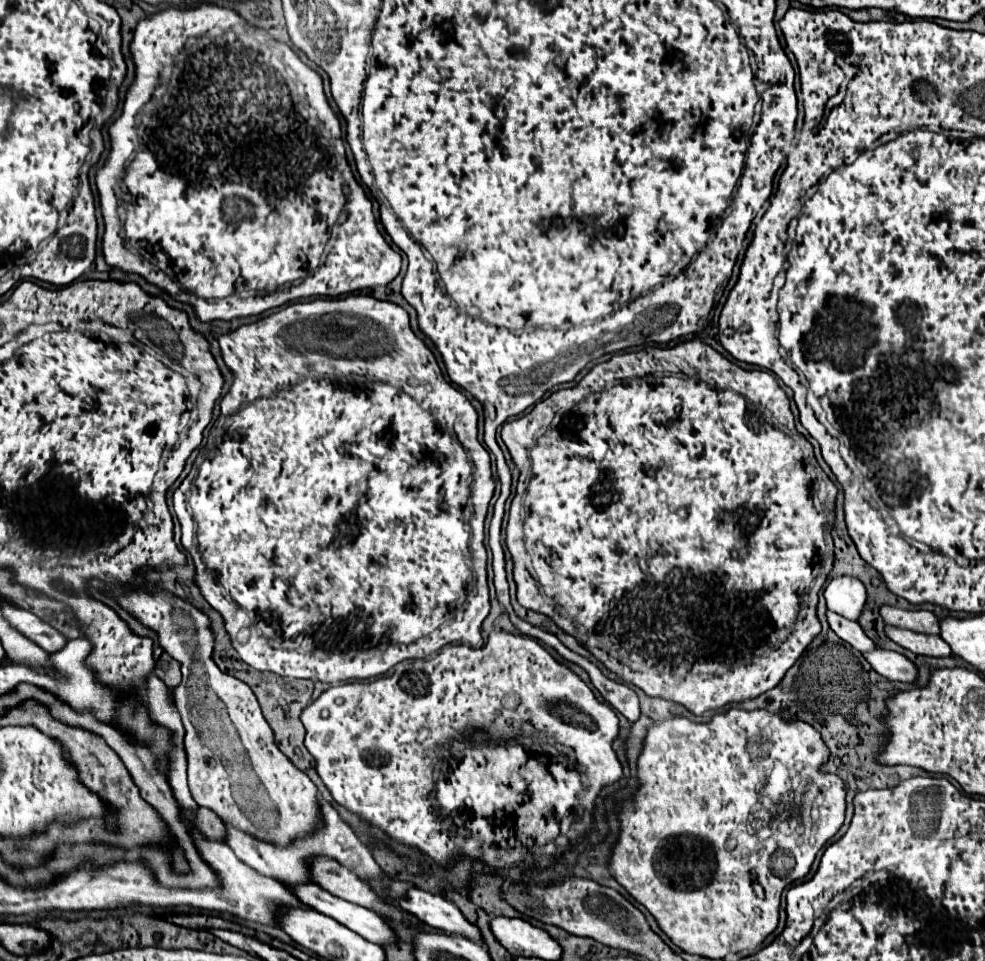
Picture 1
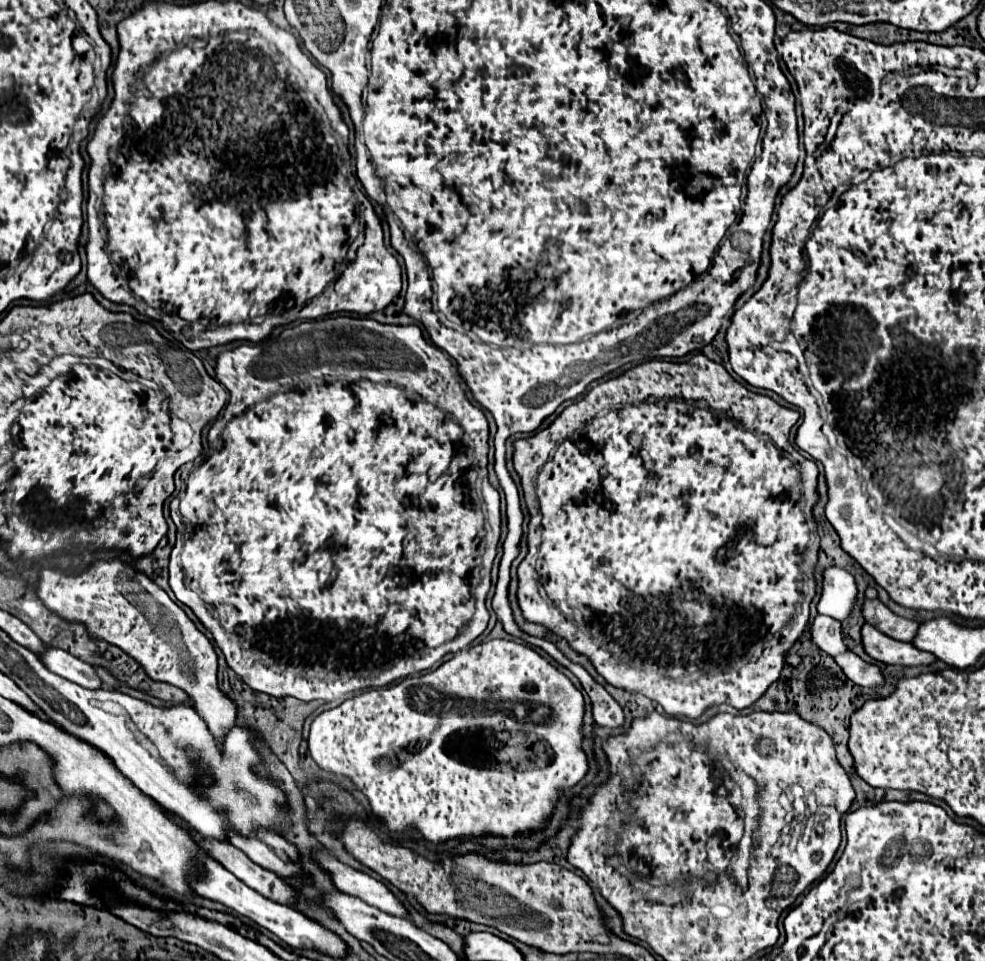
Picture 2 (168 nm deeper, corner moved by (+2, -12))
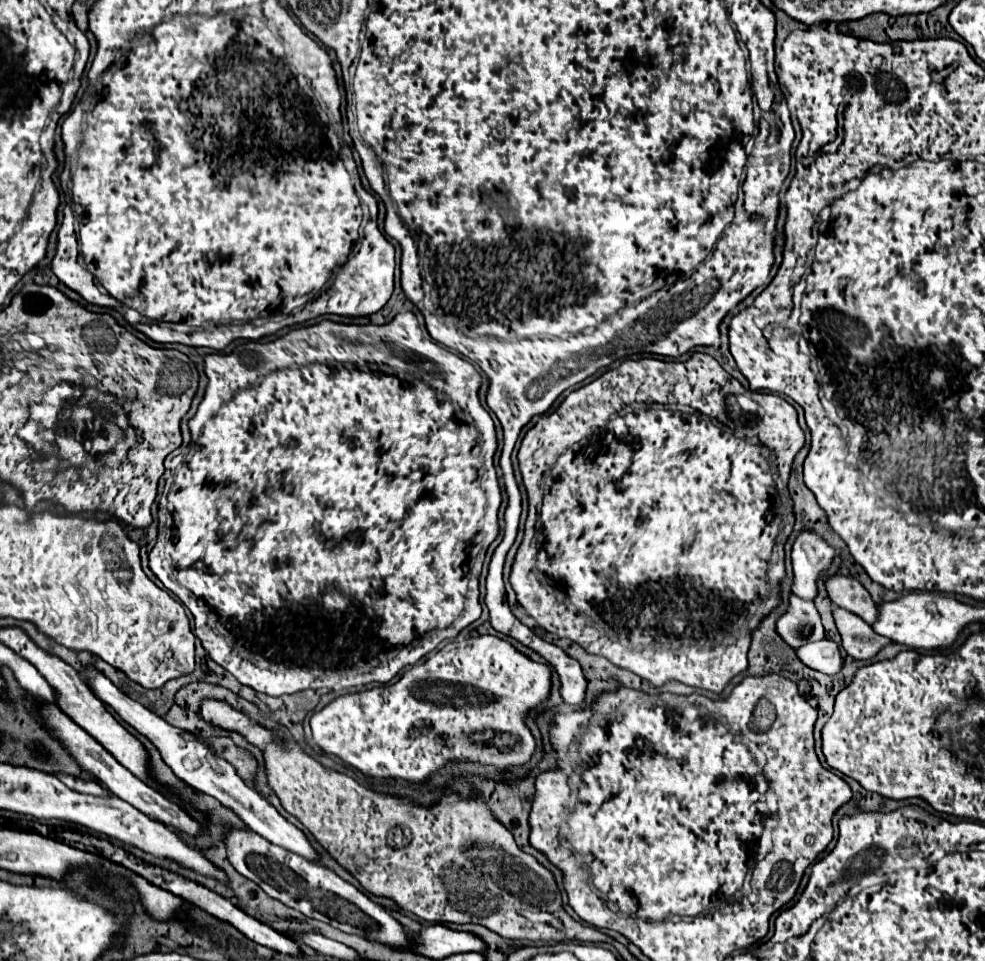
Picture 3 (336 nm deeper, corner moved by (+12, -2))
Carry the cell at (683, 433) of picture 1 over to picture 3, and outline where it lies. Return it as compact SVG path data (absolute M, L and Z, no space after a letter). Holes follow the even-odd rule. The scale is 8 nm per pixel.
M696 352L686 362L664 362L658 358L624 360L618 368L604 372L598 380L590 382L588 386L582 386L580 390L570 392L566 396L566 400L560 404L560 408L552 414L542 416L534 424L534 428L530 428L526 432L526 436L522 440L522 446L518 450L518 460L520 460L520 472L524 478L528 500L530 500L530 512L528 512L528 520L526 520L524 542L518 548L516 562L514 562L512 574L510 574L510 582L512 582L512 588L518 596L518 602L526 608L526 612L546 632L556 634L560 638L566 636L572 642L580 644L586 652L604 656L612 664L638 674L640 678L652 682L654 686L662 686L668 680L678 680L678 682L684 682L688 686L696 686L696 688L704 688L704 690L720 694L736 674L740 674L748 668L746 654L748 654L750 632L760 624L760 618L764 618L764 614L768 614L778 604L776 596L780 590L780 580L784 578L784 542L786 542L788 534L792 532L792 524L794 524L792 512L788 510L788 507L792 510L792 505L788 504L792 503L792 499L787 484L792 460L796 458L796 454L800 452L802 446L804 446L804 430L798 424L798 412L792 404L788 404L778 394L746 392L742 388L742 384L736 378L732 378L708 354ZM740 396L750 398L754 404L758 404L758 408L744 410L738 404ZM684 398L694 398L694 400L698 398L698 400L708 402L708 410L712 410L712 418L708 418L708 414L696 414L696 412L686 414L686 412L680 412L678 408L674 408L678 404L684 406ZM664 406L668 406L668 408L664 408ZM732 408L736 408L736 410L732 410ZM716 420L720 420L720 422L716 422ZM730 420L732 420L732 424L726 424ZM736 422L740 426L746 422L758 422L756 426L752 426L748 436L758 436L758 442L762 446L774 450L778 490L774 488L770 462L760 454L760 448L746 442L744 438L736 438L734 430L728 428L728 426L736 426ZM568 446L572 446L572 450L566 450ZM588 446L596 448L596 456L594 456L594 452L588 454L588 450L586 450ZM560 454L564 454L564 456L560 456ZM558 456L560 456L560 462L556 464ZM546 474L548 474L548 478L546 478ZM544 478L546 478L546 488L544 488ZM540 488L544 488L544 502L540 502ZM586 490L592 490L592 494L584 496ZM782 500L784 500L783 504ZM686 544L690 544L688 552L686 552ZM720 626L724 626L724 628L720 628ZM708 632L712 638L718 634L718 642L714 642L714 640L708 642Z

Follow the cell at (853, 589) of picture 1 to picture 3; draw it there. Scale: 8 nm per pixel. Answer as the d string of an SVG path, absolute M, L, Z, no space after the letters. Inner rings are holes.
M810 530L800 532L792 544L792 594L804 600L814 600L816 580L822 578L832 564L832 558L834 548L828 546L822 536Z

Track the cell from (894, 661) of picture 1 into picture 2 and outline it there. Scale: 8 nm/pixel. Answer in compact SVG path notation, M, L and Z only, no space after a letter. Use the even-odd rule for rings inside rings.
M846 652L842 656L836 656L834 660L842 666L842 670L846 672L846 676L850 680L854 680L854 684L868 686L868 688L880 688L880 686L886 684L886 678L884 678L882 670L876 664L864 662L854 652Z

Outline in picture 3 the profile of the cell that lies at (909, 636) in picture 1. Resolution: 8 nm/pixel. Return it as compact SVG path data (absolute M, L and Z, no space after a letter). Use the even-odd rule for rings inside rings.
M832 606L832 616L836 622L836 628L842 636L844 642L844 650L848 652L848 656L856 658L856 660L870 660L876 656L876 652L880 648L884 648L886 644L890 644L888 638L878 636L870 624L866 624L860 616Z

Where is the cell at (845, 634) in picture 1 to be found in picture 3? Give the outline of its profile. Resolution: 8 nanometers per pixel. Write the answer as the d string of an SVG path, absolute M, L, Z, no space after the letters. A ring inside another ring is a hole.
M794 594L788 598L786 612L776 620L776 632L792 648L822 640L826 636L814 604Z

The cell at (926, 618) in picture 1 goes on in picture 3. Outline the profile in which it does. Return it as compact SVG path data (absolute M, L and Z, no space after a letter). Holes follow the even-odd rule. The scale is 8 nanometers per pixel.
M836 574L836 576L824 578L824 586L830 600L836 606L846 608L852 614L858 614L868 624L876 620L876 604L872 602L870 594L856 578Z

